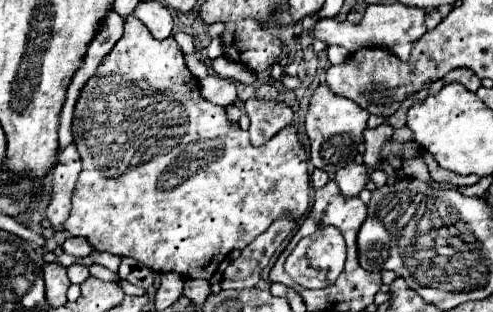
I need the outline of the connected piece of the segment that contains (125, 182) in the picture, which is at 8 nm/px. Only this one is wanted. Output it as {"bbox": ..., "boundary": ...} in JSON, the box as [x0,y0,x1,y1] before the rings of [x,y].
{"bbox":[63,18,310,278],"boundary":[[[125,18],[125,30],[127,36],[135,40],[137,48],[133,52],[133,68],[131,72],[123,76],[117,74],[105,74],[105,76],[91,76],[87,84],[83,86],[77,104],[75,104],[75,116],[73,116],[73,138],[77,144],[77,150],[81,154],[83,170],[77,180],[77,188],[73,194],[73,210],[71,216],[63,224],[63,234],[65,236],[83,236],[95,250],[99,252],[109,252],[117,256],[129,256],[145,264],[147,268],[155,272],[177,272],[183,278],[211,278],[217,266],[223,262],[223,258],[235,250],[235,248],[245,248],[249,242],[253,242],[259,234],[263,234],[275,218],[281,216],[281,212],[289,210],[293,212],[293,218],[301,218],[303,212],[309,206],[310,198],[310,175],[307,174],[307,156],[305,148],[299,142],[297,130],[293,126],[285,126],[281,132],[277,132],[267,144],[255,148],[249,142],[249,136],[227,118],[225,106],[213,104],[205,100],[199,92],[199,82],[197,78],[189,72],[189,68],[183,62],[183,54],[179,52],[179,46],[175,44],[173,36],[167,40],[157,40],[151,36],[151,32],[145,28],[143,22],[135,18]]]}

